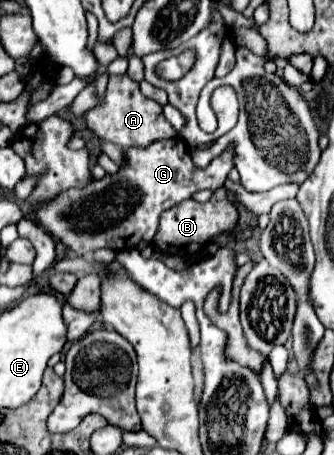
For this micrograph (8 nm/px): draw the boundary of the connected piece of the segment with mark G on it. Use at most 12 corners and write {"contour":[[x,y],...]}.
{"contour":[[180,137],[130,147],[118,173],[36,205],[80,257],[152,243],[164,211],[224,187]]}

